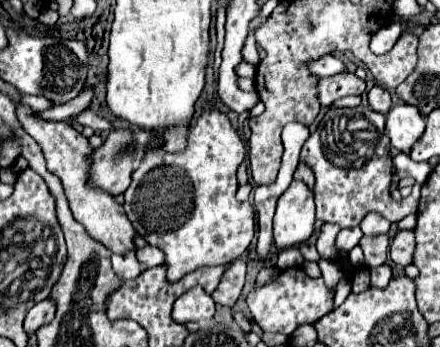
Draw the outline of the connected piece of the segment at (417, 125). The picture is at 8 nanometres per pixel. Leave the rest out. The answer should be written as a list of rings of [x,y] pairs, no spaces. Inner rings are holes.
[[[396,104],[386,114],[386,136],[400,152],[410,152],[412,144],[424,132],[424,116],[412,104]]]

